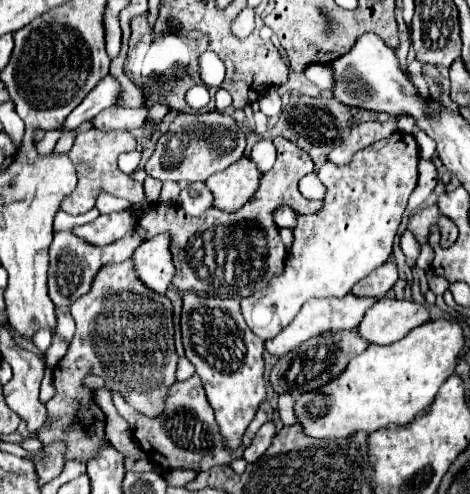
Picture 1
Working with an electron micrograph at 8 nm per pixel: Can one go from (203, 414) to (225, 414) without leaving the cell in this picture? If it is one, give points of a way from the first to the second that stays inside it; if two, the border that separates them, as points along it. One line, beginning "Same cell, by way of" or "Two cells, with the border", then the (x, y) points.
Two cells, with the border (204, 387), (208, 402), (210, 403), (210, 406), (214, 409), (215, 419), (218, 423), (219, 431), (221, 437), (223, 438), (223, 442)

